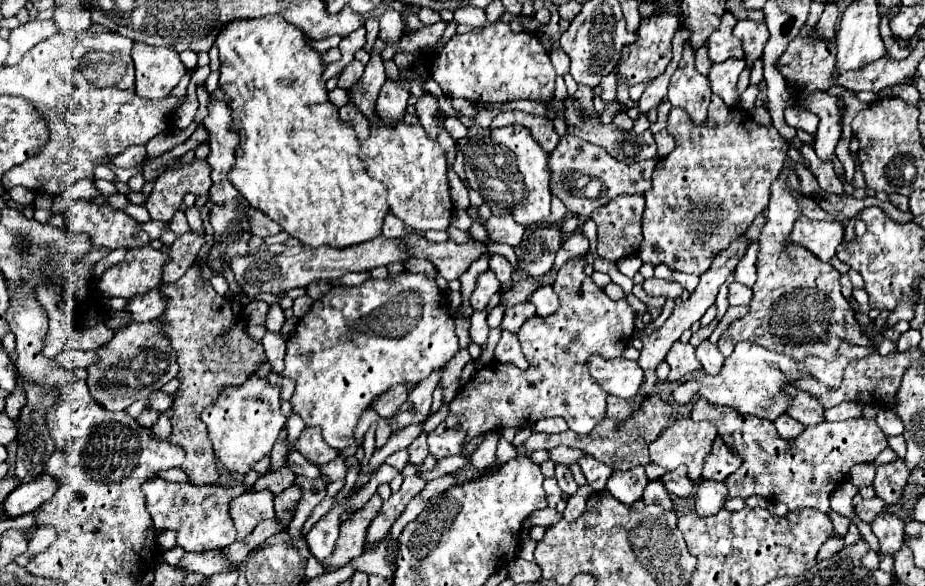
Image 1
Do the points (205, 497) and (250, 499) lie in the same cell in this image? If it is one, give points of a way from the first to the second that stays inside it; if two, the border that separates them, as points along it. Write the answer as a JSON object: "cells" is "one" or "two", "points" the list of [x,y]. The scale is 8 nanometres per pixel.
{"cells":"two","points":[[236,541],[237,531],[230,515],[230,503],[233,498],[243,494],[246,489]]}

